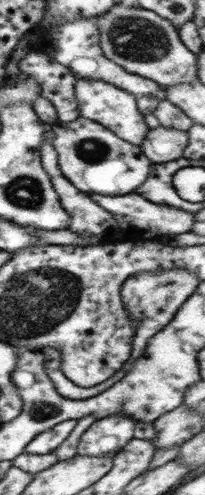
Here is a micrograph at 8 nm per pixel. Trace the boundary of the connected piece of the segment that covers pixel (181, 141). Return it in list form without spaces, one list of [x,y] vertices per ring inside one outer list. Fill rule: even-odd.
[[[158,127],[148,133],[148,137],[144,139],[144,143],[140,147],[152,163],[166,163],[166,161],[182,157],[186,145],[188,145],[186,131]]]

